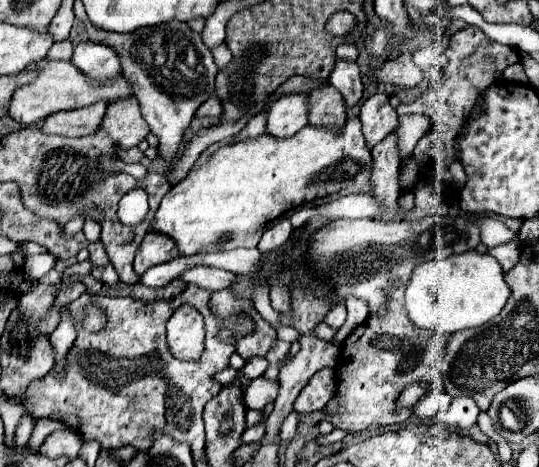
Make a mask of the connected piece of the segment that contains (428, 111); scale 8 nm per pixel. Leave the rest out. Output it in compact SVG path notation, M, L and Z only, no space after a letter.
M469 26L461 32L455 32L445 50L447 65L443 68L443 78L439 84L431 84L413 104L401 104L397 108L399 114L423 114L433 116L433 122L447 124L465 124L467 116L473 110L473 104L481 98L481 94L493 84L495 72L503 72L507 66L519 62L519 52L513 48L499 44L483 34L477 26Z

